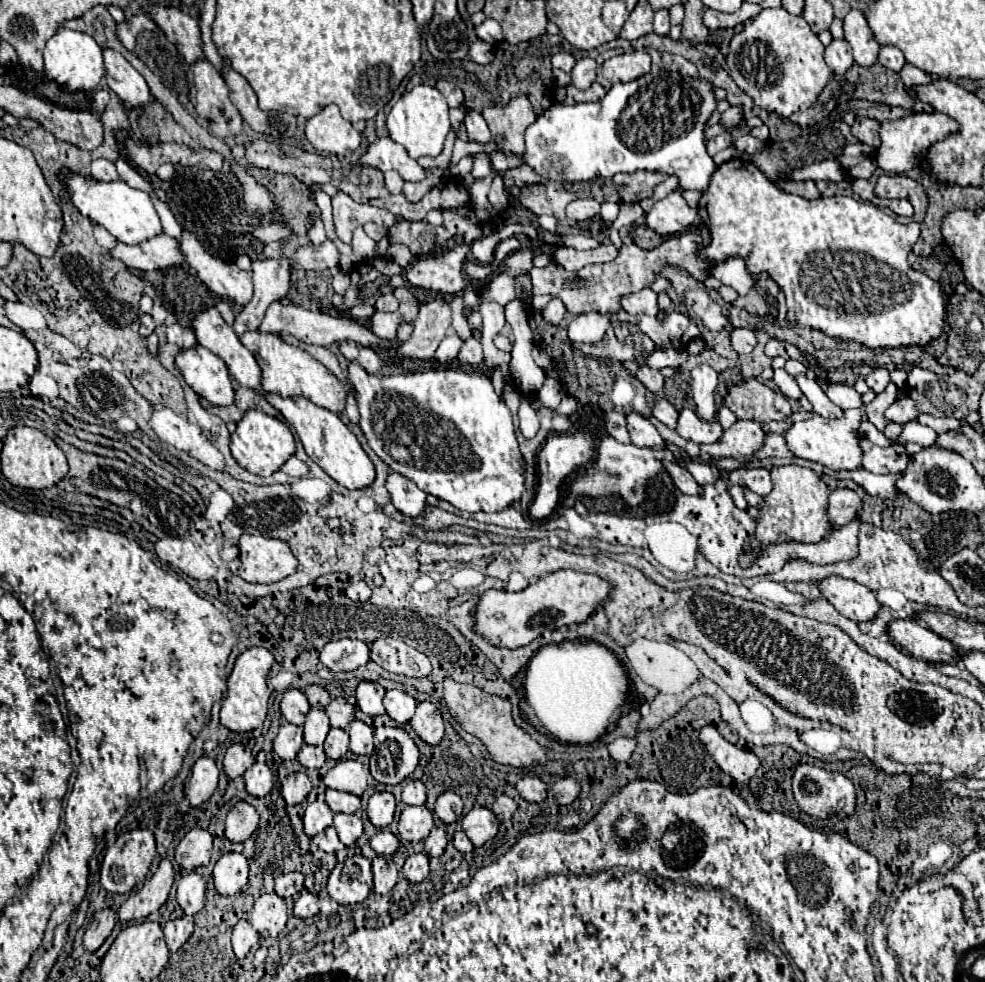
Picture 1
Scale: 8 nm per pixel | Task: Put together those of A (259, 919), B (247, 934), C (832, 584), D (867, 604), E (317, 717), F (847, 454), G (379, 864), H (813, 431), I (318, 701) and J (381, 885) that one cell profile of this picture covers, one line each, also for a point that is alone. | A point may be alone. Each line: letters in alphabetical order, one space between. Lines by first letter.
A
B
C D
E
F H
G J
I

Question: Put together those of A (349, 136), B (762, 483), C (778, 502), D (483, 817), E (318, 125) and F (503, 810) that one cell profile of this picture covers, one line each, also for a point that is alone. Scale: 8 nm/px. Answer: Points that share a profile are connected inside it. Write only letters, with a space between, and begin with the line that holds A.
A E
B
C
D
F

